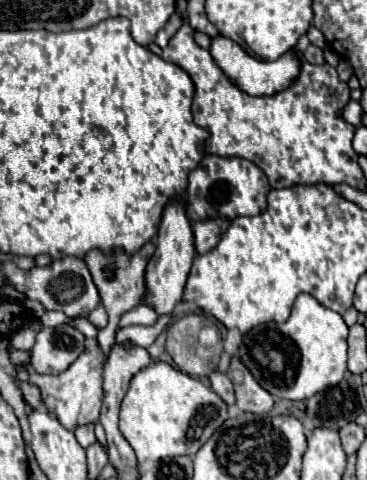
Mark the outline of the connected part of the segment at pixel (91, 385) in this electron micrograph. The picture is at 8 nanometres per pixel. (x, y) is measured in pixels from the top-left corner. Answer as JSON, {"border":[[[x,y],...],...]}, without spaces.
{"border":[[[86,339],[86,351],[60,375],[30,375],[28,381],[34,387],[40,387],[42,403],[52,413],[64,429],[74,431],[80,425],[96,423],[102,407],[102,367],[104,353],[100,351],[96,339]]]}

